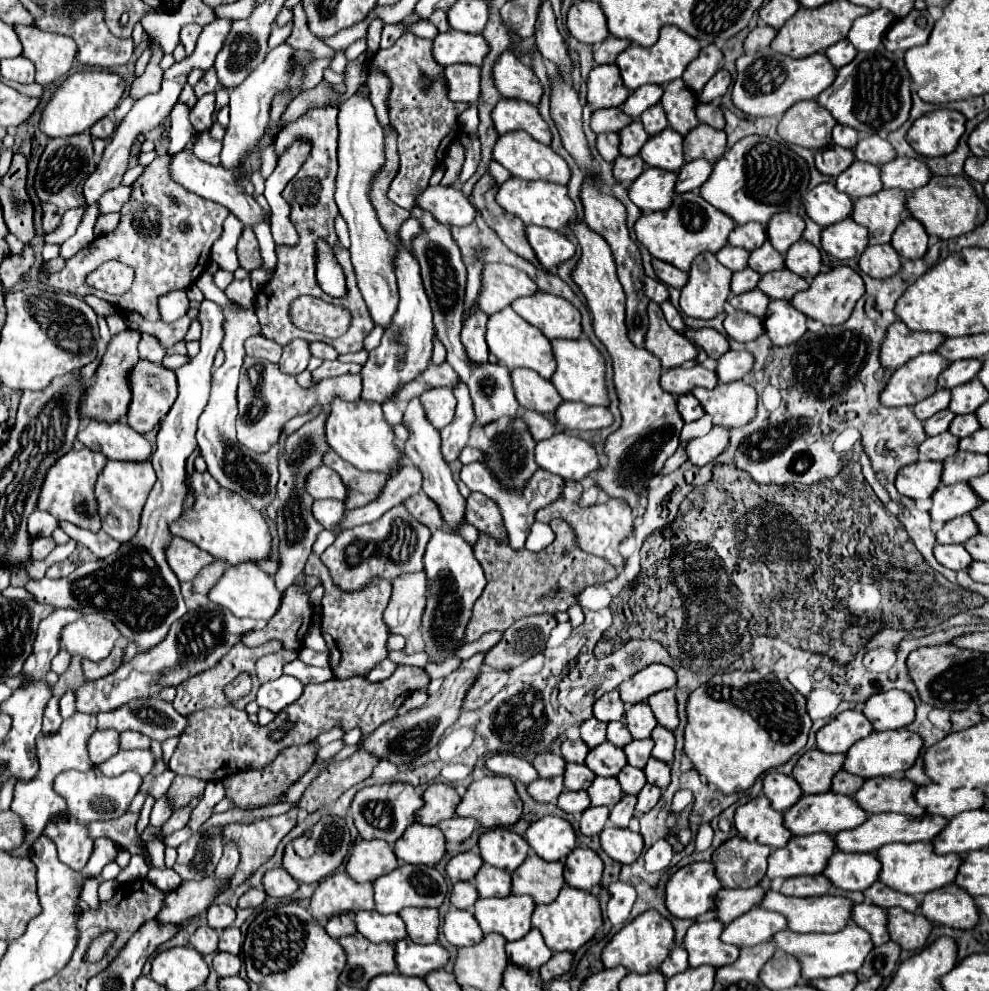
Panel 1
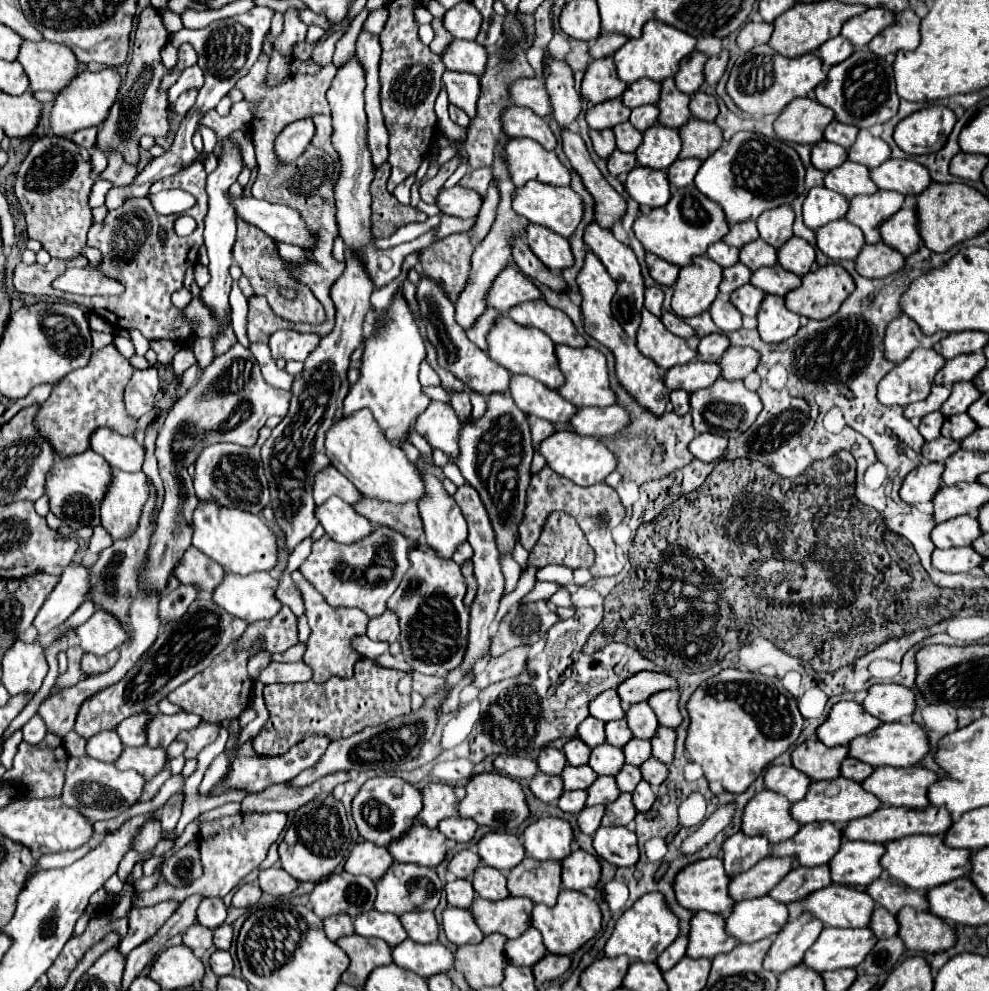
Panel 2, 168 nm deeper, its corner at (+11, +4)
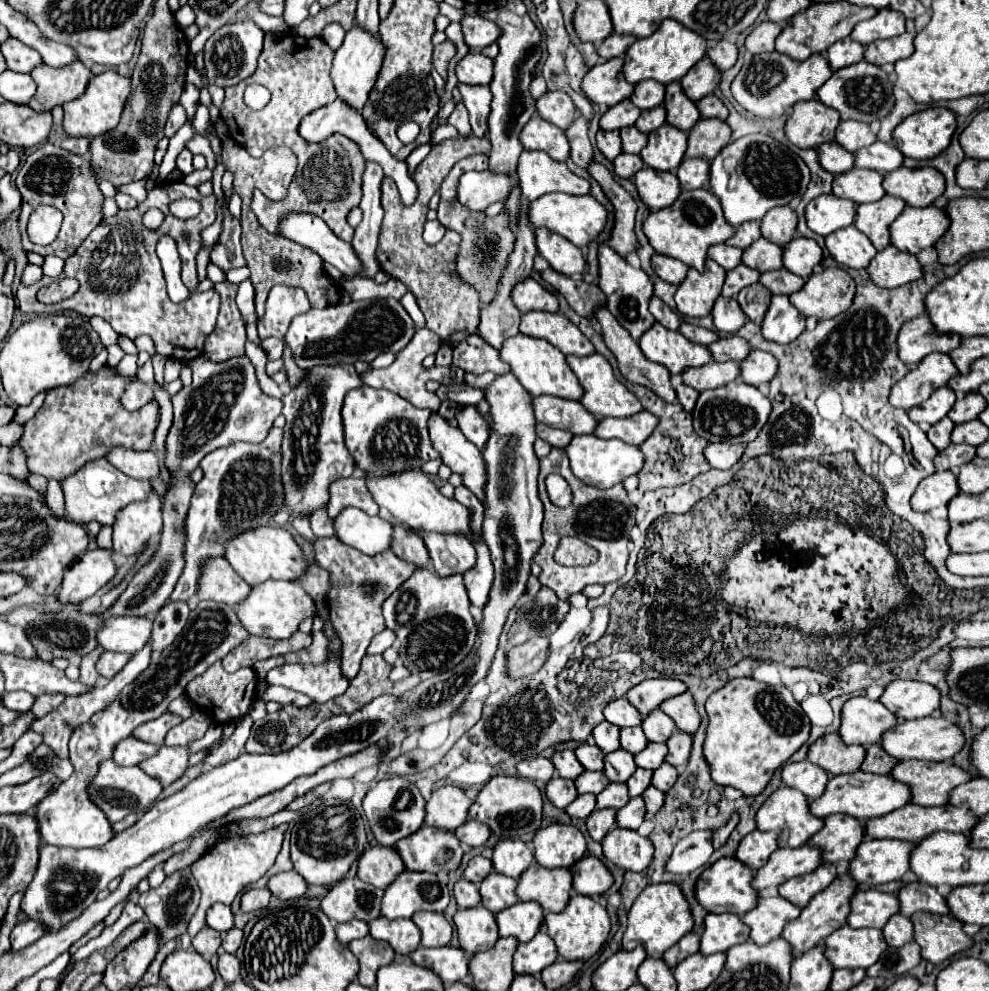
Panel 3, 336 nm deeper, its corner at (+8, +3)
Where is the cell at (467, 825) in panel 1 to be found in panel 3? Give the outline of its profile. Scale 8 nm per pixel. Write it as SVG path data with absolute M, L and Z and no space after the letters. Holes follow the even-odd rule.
M469 819L467 823L459 825L453 833L459 837L461 843L465 843L469 847L483 845L489 839L489 835L491 835L489 827L485 823L481 823L481 821L475 821L475 819Z

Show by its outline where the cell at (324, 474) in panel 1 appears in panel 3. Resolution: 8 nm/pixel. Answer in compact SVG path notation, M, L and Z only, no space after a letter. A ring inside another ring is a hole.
M345 477L329 485L329 503L327 503L329 517L335 517L343 507L359 507L367 515L377 515L379 511L375 507L371 493L365 487L363 477Z

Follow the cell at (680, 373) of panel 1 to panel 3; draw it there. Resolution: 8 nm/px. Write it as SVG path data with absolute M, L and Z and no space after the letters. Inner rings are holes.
M707 363L701 367L689 367L681 373L683 383L697 389L697 391L707 391L721 387L725 383L731 383L739 377L739 367L737 363Z

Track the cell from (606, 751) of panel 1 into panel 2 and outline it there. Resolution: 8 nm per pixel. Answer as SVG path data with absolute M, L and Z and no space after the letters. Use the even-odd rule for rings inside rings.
M604 742L592 750L588 764L598 774L616 776L620 772L620 768L624 766L624 752L622 752L622 748L616 748L616 746Z

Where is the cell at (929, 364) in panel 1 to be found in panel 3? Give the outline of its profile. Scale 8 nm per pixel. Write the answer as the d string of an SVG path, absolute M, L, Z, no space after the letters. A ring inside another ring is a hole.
M931 353L917 363L903 379L899 379L889 393L893 407L909 411L927 401L935 389L945 387L949 377L957 373L953 361L945 353Z

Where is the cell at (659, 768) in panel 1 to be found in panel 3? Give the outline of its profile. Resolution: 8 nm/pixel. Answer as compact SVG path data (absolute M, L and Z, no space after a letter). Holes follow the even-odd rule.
M663 763L659 769L653 771L651 783L653 783L657 789L661 789L661 791L669 791L675 781L677 781L677 771L675 771L675 767L671 767L669 763Z

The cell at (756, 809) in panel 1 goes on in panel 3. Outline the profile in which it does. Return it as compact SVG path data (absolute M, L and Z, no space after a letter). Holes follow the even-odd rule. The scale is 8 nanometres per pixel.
M779 787L757 811L755 815L755 823L759 831L775 831L779 835L779 847L799 847L803 843L809 841L811 835L815 835L821 827L823 821L817 817L811 817L809 813L809 805L807 805L807 797L803 797L803 793L791 789L791 787Z

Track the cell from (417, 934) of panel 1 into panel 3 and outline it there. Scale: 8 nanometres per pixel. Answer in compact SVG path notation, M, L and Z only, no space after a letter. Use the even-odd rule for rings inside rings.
M415 913L413 923L421 931L421 945L423 947L443 947L451 941L451 925L443 917L443 913Z

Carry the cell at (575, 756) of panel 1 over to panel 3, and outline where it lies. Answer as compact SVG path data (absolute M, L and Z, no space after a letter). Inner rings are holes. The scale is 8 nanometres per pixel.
M581 743L577 749L575 749L575 755L579 759L579 763L589 769L589 771L603 771L603 751L597 747L597 745L587 745L587 743Z

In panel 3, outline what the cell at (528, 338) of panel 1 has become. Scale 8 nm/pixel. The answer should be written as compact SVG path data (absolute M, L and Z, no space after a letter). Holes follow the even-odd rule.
M517 333L515 337L509 337L501 351L499 351L501 361L511 365L511 373L521 381L521 385L531 393L531 395L555 395L563 399L579 399L581 397L581 385L571 371L571 367L565 361L565 355L559 353L559 349L551 347L549 341L527 337L523 333Z

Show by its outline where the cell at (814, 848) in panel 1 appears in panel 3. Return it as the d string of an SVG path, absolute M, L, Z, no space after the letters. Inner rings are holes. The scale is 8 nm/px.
M849 815L825 817L825 825L807 841L809 845L821 849L823 863L849 861L855 855L859 841L863 841L865 827Z

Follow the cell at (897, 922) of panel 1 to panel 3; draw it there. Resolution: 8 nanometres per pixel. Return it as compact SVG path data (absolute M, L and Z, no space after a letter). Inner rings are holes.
M915 913L911 917L915 927L913 941L919 943L923 959L931 963L943 963L951 955L965 951L973 945L973 939L963 933L961 921L951 915Z

